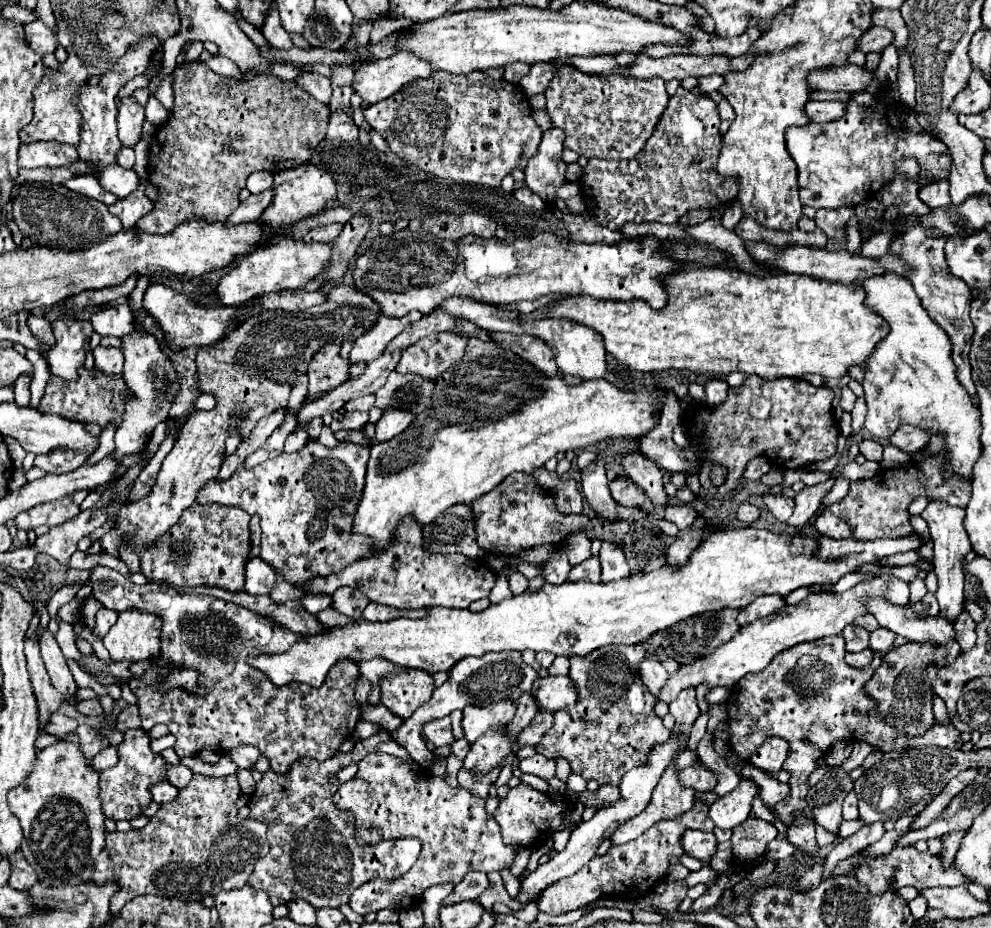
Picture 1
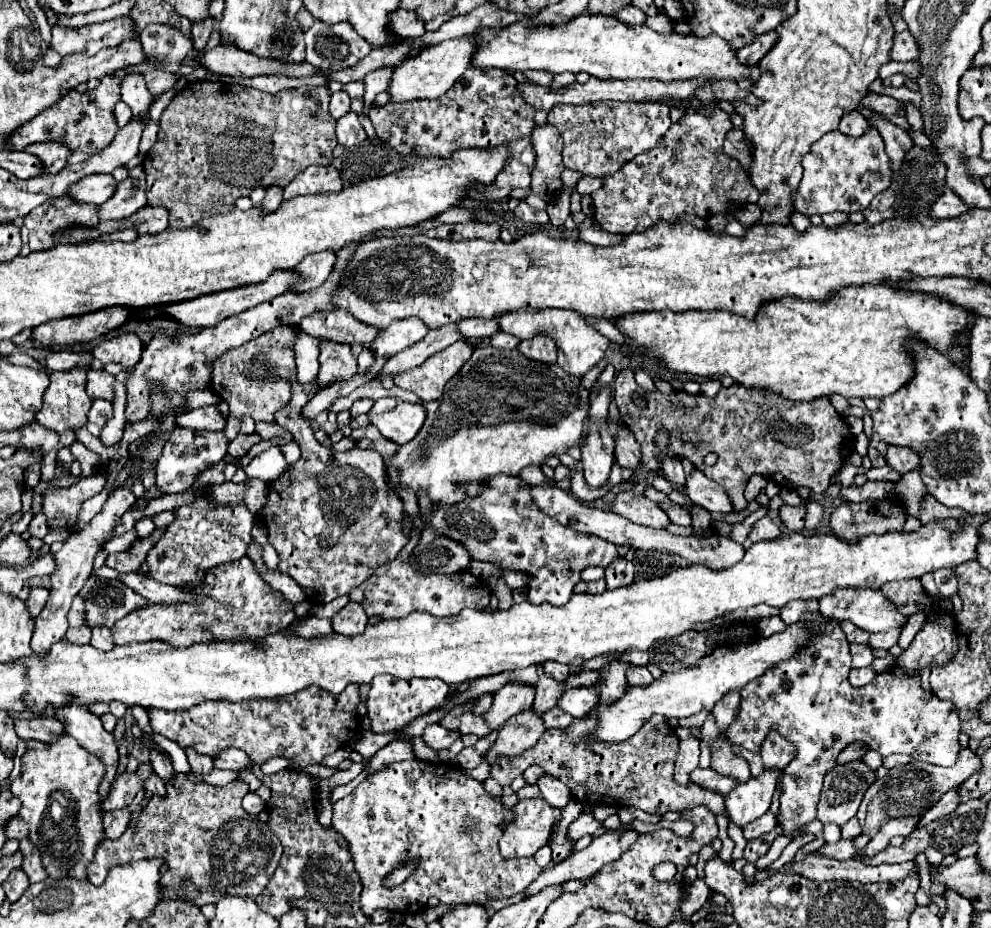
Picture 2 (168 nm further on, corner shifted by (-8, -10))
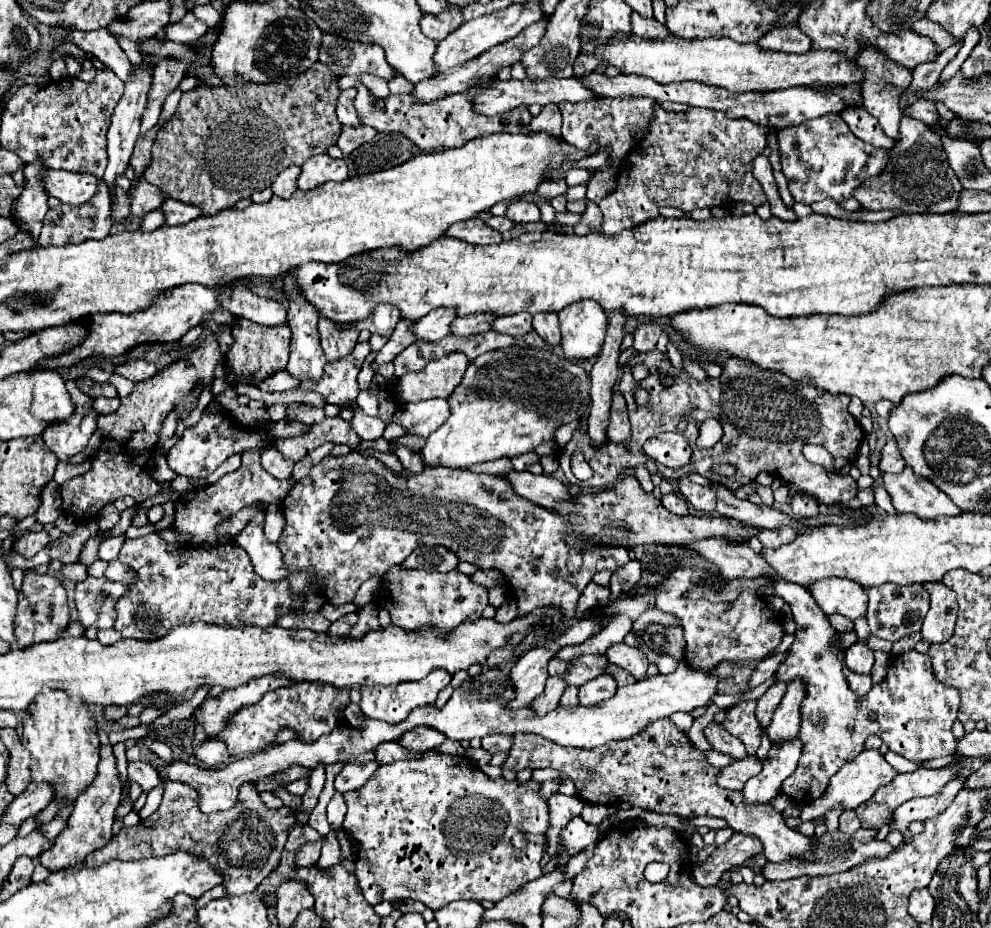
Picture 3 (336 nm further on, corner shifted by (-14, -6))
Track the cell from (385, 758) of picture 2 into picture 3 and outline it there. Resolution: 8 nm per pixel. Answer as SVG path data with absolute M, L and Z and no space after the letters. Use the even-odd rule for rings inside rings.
M370 761L370 763L346 763L342 767L342 771L336 775L334 787L340 793L354 791L354 789L362 787L374 775L376 769L378 769L376 761Z

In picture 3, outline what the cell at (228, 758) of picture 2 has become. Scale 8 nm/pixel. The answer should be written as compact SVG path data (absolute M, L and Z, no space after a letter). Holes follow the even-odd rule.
M206 739L204 743L200 743L200 747L192 749L192 755L206 767L218 767L218 765L226 763L230 757L226 751L226 743L218 741L218 739Z

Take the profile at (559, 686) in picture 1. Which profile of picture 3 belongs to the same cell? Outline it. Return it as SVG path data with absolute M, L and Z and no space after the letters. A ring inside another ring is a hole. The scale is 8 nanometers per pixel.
M600 675L598 679L584 683L580 687L580 703L582 705L596 705L604 699L610 699L614 695L614 691L618 689L618 683L612 675Z

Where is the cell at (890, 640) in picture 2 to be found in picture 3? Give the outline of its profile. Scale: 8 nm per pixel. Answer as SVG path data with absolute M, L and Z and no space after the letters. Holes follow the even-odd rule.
M884 583L882 587L868 589L866 621L870 625L872 635L880 639L888 639L888 641L898 641L900 637L910 632L921 630L928 607L930 607L930 599L926 595L926 589L920 583L914 583L914 587L898 587L894 583Z

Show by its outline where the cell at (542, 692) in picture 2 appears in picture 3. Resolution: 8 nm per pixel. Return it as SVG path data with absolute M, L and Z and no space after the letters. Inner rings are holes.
M582 655L570 667L568 685L582 687L590 679L596 679L598 675L602 675L606 671L606 667L608 667L608 659L604 655Z

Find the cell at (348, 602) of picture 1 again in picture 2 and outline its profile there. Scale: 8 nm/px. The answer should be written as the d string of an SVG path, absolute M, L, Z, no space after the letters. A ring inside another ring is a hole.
M352 601L332 617L332 627L340 635L358 635L360 631L364 631L366 623L368 617L364 609L360 607L360 603L352 603Z

